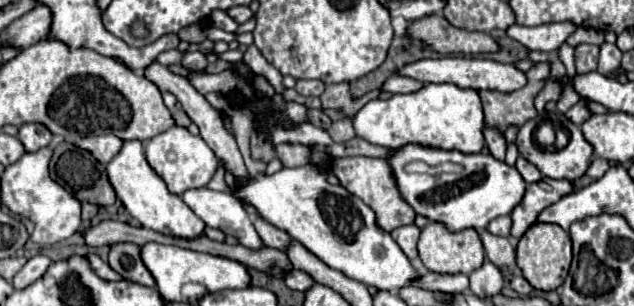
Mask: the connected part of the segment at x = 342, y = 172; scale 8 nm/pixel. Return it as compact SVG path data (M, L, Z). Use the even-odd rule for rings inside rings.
M368 156L330 158L330 172L338 178L340 186L344 186L350 194L358 196L362 202L366 202L376 212L378 224L386 232L392 232L394 228L414 222L414 208L410 204L404 204L404 200L400 200L400 192L396 188L396 178L394 178L394 172L388 164L388 160L368 158Z

